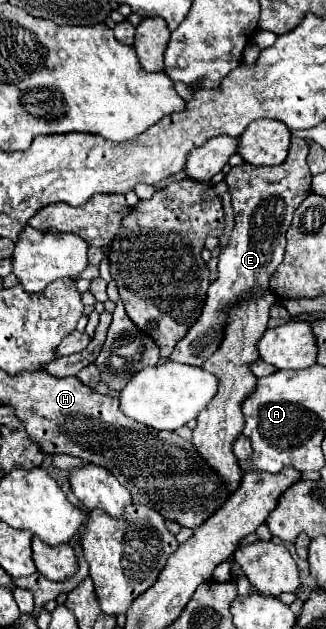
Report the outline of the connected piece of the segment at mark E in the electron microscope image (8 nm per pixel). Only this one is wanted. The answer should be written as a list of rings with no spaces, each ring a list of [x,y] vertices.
[[[292,139],[288,157],[284,163],[276,167],[254,167],[250,163],[242,163],[232,167],[226,175],[228,191],[232,195],[234,207],[234,229],[226,247],[220,249],[218,255],[218,279],[208,289],[208,299],[200,319],[192,325],[186,337],[176,345],[170,361],[186,363],[202,367],[204,361],[220,347],[226,331],[228,309],[236,307],[238,301],[248,299],[250,293],[266,293],[268,281],[284,259],[286,247],[286,231],[292,221],[294,209],[306,199],[310,193],[310,169],[306,165],[308,143],[304,139]]]

